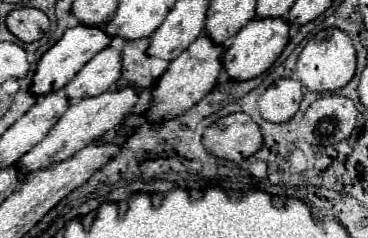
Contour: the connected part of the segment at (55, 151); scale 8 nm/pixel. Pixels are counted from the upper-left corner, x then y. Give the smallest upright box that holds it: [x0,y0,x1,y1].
[16,88,138,176]

